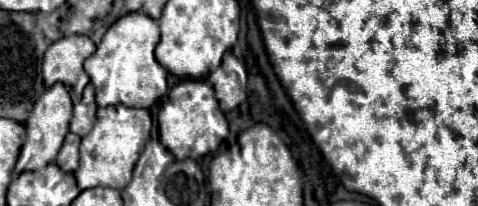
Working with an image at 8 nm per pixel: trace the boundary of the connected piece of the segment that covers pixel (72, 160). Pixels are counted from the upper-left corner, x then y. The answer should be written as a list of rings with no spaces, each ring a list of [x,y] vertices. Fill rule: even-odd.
[[[68,133],[64,139],[64,145],[56,157],[56,163],[62,171],[76,171],[78,169],[78,149],[80,149],[80,137],[74,133]]]

